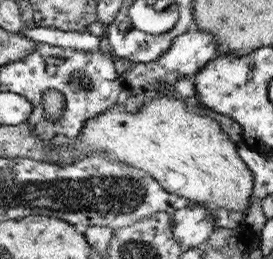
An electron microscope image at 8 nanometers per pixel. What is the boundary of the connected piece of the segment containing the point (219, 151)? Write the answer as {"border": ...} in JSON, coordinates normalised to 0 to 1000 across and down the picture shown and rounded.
{"border":[[[626,363],[597,367],[549,386],[502,432],[473,432],[462,402],[436,390],[432,409],[414,409],[403,425],[311,471],[282,537],[209,521],[194,544],[201,560],[275,556],[289,618],[352,587],[388,587],[410,610],[447,618],[454,633],[546,668],[615,745],[667,757],[700,784],[736,784],[795,807],[846,807],[897,826],[916,799],[930,741],[923,653],[883,598],[868,595],[868,564],[810,502],[802,471],[729,436],[711,402],[692,394],[678,402],[670,378],[648,386],[648,378],[626,378]]]}

